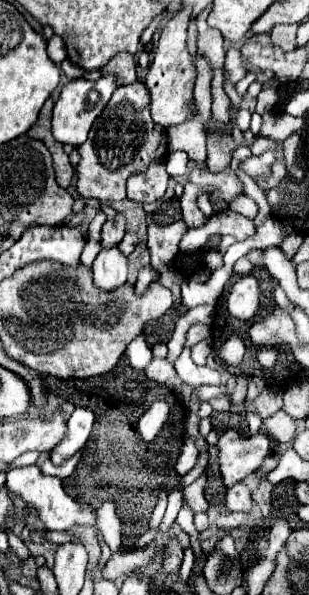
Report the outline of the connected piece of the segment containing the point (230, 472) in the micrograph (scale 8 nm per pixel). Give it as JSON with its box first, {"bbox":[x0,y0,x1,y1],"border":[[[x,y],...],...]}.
{"bbox":[218,429,270,487],"border":[[[226,429],[218,441],[220,447],[220,475],[224,487],[232,487],[254,473],[264,457],[270,455],[270,437],[244,437],[234,429]]]}

